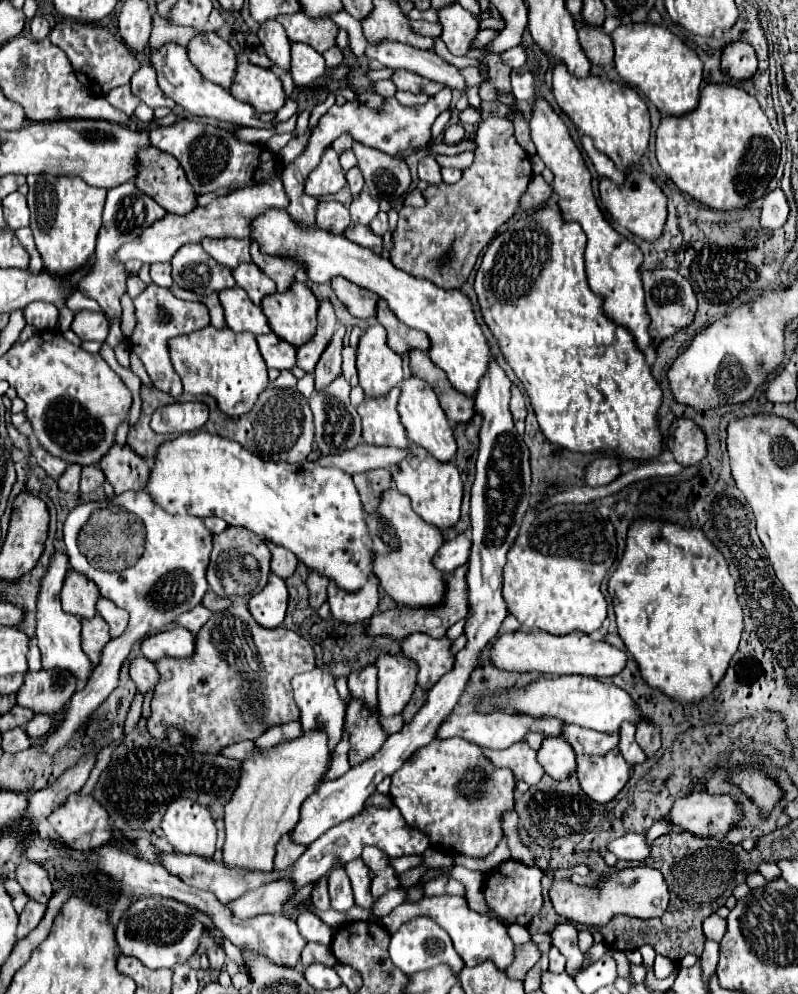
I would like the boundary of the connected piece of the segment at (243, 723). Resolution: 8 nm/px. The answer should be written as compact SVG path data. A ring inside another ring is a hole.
M234 602L230 608L212 614L210 622L206 622L206 626L198 630L194 654L190 658L162 658L154 664L160 680L154 690L152 716L148 720L150 736L164 740L164 728L172 724L194 738L190 744L186 744L186 748L202 754L216 754L228 744L254 740L272 726L298 720L298 706L292 696L290 680L294 674L308 672L316 666L314 650L308 640L282 626L258 626L244 602Z

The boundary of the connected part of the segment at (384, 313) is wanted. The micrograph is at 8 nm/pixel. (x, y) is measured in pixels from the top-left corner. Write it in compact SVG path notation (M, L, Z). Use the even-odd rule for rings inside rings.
M384 300L378 302L378 316L376 316L376 320L386 328L386 332L388 332L388 346L396 354L404 356L410 350L422 350L422 352L430 350L430 338L426 338L426 334L422 334L422 332L418 332L414 328L408 328L404 322L400 322L392 314L392 310L386 306Z

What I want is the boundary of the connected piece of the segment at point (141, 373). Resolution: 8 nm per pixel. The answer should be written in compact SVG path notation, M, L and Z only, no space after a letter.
M134 352L130 353L130 370L140 378L141 382L147 386L152 386L152 382L150 377L148 376L146 370L144 370L144 366L142 366L142 362L136 358L136 354Z

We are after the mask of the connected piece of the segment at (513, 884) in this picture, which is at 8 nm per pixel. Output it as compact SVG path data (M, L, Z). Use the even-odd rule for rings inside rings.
M508 860L504 864L500 864L498 868L488 872L488 878L484 880L482 892L486 898L486 904L500 916L504 918L508 924L528 924L532 920L532 916L542 908L542 870L538 870L536 866L526 866L522 862L516 860Z

